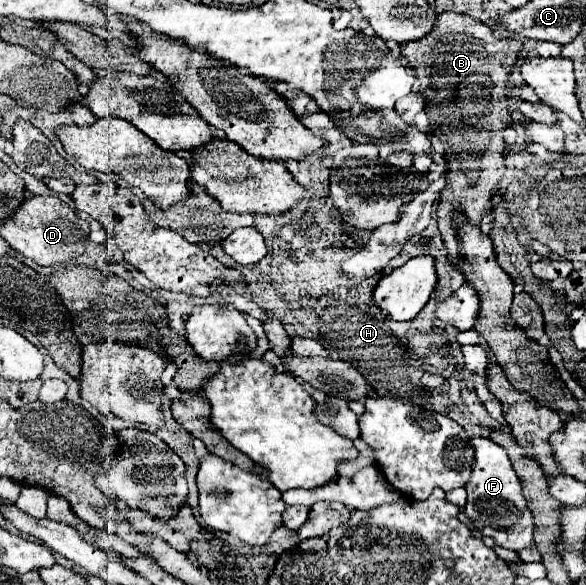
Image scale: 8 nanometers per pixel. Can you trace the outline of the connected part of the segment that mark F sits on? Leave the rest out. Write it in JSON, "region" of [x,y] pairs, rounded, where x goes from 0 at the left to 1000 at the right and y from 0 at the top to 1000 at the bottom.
{"region":[[[807,749],[804,759],[811,766],[811,790],[807,790],[804,821],[794,831],[797,838],[794,879],[807,889],[811,903],[824,916],[838,916],[858,937],[886,944],[892,937],[913,933],[910,875],[903,875],[903,858],[892,848],[889,821],[879,810],[862,766],[855,766],[834,749]]]}

